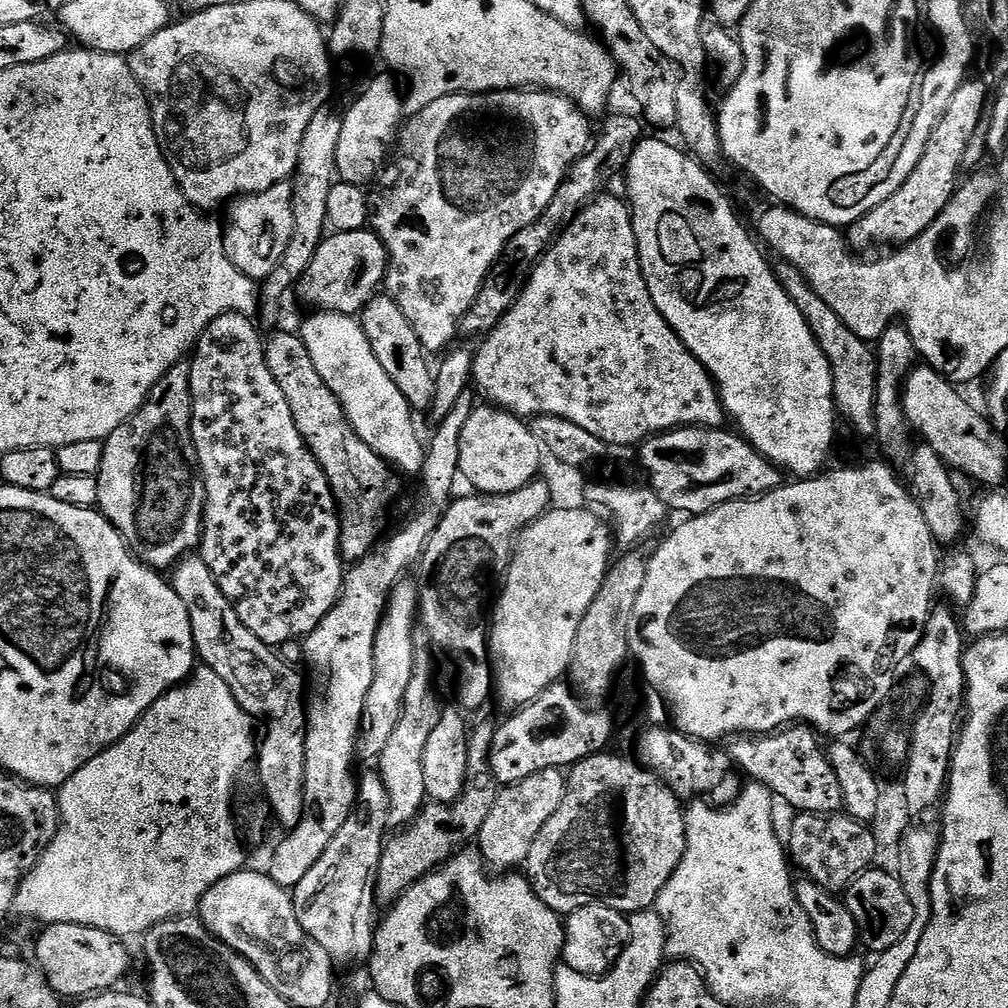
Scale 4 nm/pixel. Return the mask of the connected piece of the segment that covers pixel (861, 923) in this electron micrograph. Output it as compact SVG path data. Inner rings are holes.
M873 866L852 879L842 892L844 905L854 918L854 926L858 926L860 944L868 947L872 954L890 950L890 946L902 942L902 938L910 930L914 914L914 906L910 898L906 898L906 890L902 890L899 875L889 872L883 872L879 866Z

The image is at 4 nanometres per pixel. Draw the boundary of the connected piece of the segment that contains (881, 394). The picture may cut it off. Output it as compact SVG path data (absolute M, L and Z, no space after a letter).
M890 326L879 338L876 354L876 434L875 439L880 440L880 448L889 456L887 459L900 460L909 455L908 432L910 425L904 417L902 403L902 389L909 372L917 363L916 347L910 338L907 328L903 326Z

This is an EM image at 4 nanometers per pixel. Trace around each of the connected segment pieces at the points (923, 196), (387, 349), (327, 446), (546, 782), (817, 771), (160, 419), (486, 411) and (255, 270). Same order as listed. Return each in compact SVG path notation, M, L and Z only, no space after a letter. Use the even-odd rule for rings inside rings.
M972 78L965 79L960 89L950 98L948 109L944 111L939 124L932 130L928 145L924 148L918 166L902 182L902 186L886 202L874 206L860 220L853 222L847 229L848 243L853 249L872 248L875 244L892 244L888 246L903 246L918 238L946 210L950 198L955 194L958 183L962 178L960 160L966 152L967 142L975 127L986 114L986 96L984 88L975 84Z
M377 294L365 306L364 311L359 313L358 319L370 342L370 350L374 350L374 358L378 358L382 370L390 374L390 382L394 382L394 386L402 390L402 398L406 398L413 410L427 413L434 402L434 372L431 367L428 369L429 357L422 342L418 342L411 326L404 321L404 315L396 309L396 303L387 294Z
M295 331L276 332L272 337L267 337L264 357L270 374L274 374L274 382L278 382L278 387L286 397L286 403L290 406L290 414L294 414L294 426L298 426L298 434L302 434L310 454L314 454L318 466L322 466L330 482L330 490L336 499L336 507L340 514L340 557L345 562L357 562L381 543L380 535L383 534L384 523L388 520L388 507L400 496L399 478L401 477L393 471L388 461L374 454L374 450L370 450L358 438L358 434L346 418L342 402L338 402L330 386L326 386L318 370L314 370L314 358L310 358L310 350L306 350L304 339L299 334Z
M559 768L538 770L520 782L505 784L496 793L494 810L482 822L478 837L478 851L487 867L492 870L516 870L527 861L530 846L538 836L538 830L554 816L554 810L562 806L566 776Z
M789 726L763 734L737 734L727 741L726 751L741 773L744 771L755 783L765 784L773 797L789 809L797 813L836 814L844 807L842 786L838 786L825 749L816 739L817 733L811 727Z
M181 362L174 365L165 376L150 390L150 394L144 399L144 405L133 414L130 419L118 426L114 434L110 434L104 441L104 453L102 454L102 466L95 478L98 482L98 508L103 512L112 525L120 532L120 536L137 560L157 570L168 570L180 563L185 556L200 547L200 535L204 532L204 479L200 476L200 470L196 466L196 451L194 450L194 438L192 437L192 391L190 390L191 363Z
M482 404L464 424L460 436L459 475L483 495L513 493L537 479L544 451L531 427L518 416L490 404Z
M285 182L270 186L270 190L255 192L253 196L241 196L227 205L228 217L222 220L226 258L246 278L263 282L282 262L286 246L294 230L292 209L292 185Z

